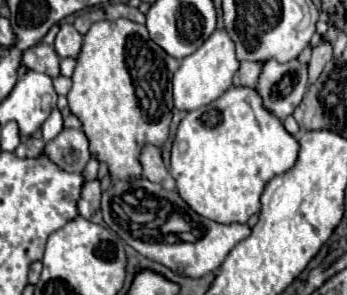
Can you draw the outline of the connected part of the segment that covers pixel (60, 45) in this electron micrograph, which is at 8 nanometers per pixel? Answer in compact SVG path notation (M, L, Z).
M62 24L60 32L54 42L54 50L60 58L76 58L80 54L82 46L82 36L76 32L72 24Z

